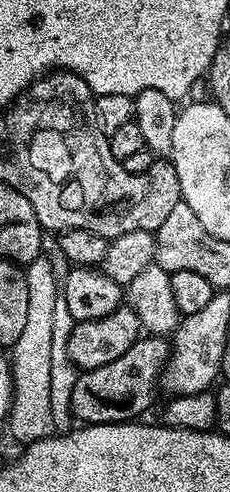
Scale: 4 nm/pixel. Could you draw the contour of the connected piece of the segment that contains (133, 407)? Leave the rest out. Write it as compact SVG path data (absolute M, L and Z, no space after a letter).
M142 336L112 364L100 368L83 370L73 385L71 412L73 421L78 424L95 426L113 422L133 422L154 402L154 389L160 386L162 369L170 359L171 343L162 336Z

